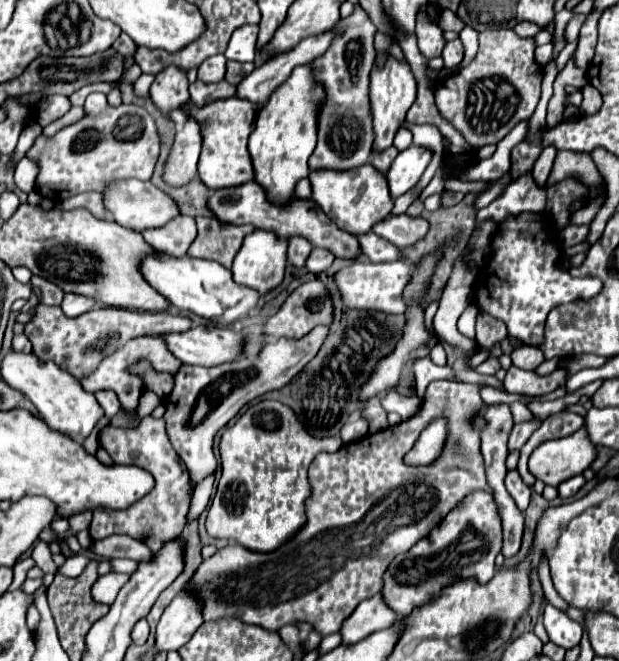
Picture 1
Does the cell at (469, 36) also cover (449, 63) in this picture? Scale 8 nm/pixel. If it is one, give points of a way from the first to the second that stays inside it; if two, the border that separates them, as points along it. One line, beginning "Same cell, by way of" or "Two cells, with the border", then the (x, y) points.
Two cells, with the border (458, 68), (458, 65), (461, 65), (463, 63), (465, 57), (465, 49), (462, 41), (460, 41), (459, 38)

